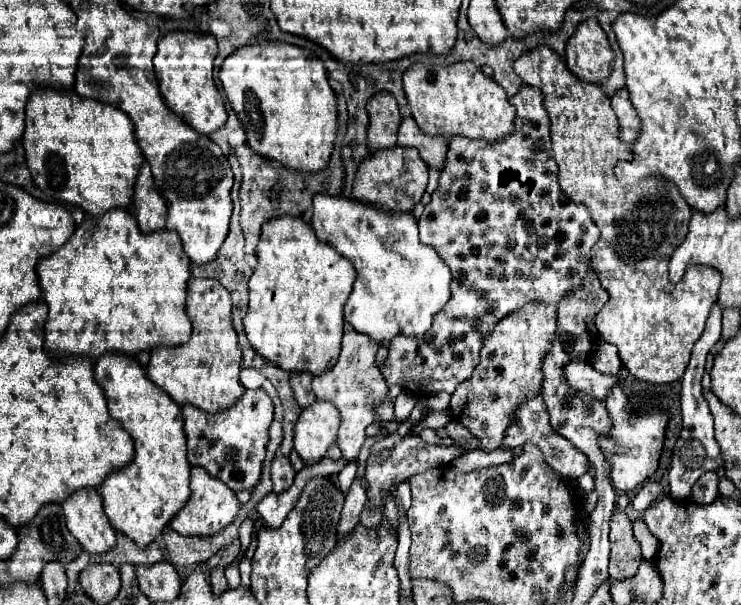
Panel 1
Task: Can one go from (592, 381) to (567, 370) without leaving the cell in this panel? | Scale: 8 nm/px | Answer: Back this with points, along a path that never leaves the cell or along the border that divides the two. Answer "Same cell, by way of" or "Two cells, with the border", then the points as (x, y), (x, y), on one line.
Same cell, by way of (595, 379)

